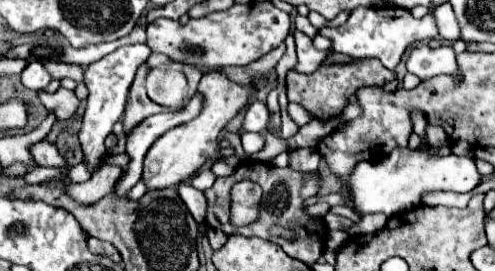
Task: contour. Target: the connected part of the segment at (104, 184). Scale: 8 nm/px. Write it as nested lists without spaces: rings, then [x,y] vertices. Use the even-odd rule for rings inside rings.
[[[101,164],[101,168],[95,170],[87,182],[77,184],[69,176],[61,176],[61,178],[47,180],[43,184],[45,186],[59,186],[75,202],[79,202],[83,206],[91,206],[91,204],[99,202],[103,196],[107,196],[113,190],[111,186],[115,186],[115,182],[119,180],[119,176],[121,176],[121,168],[119,166]]]

